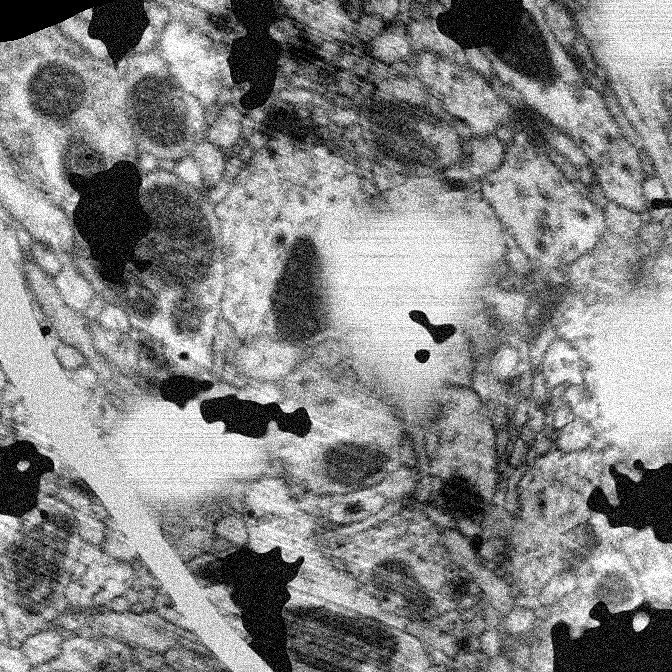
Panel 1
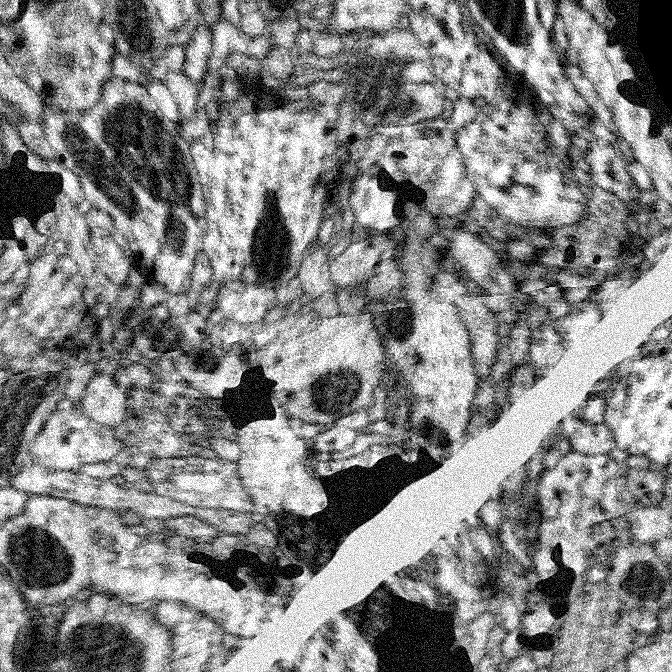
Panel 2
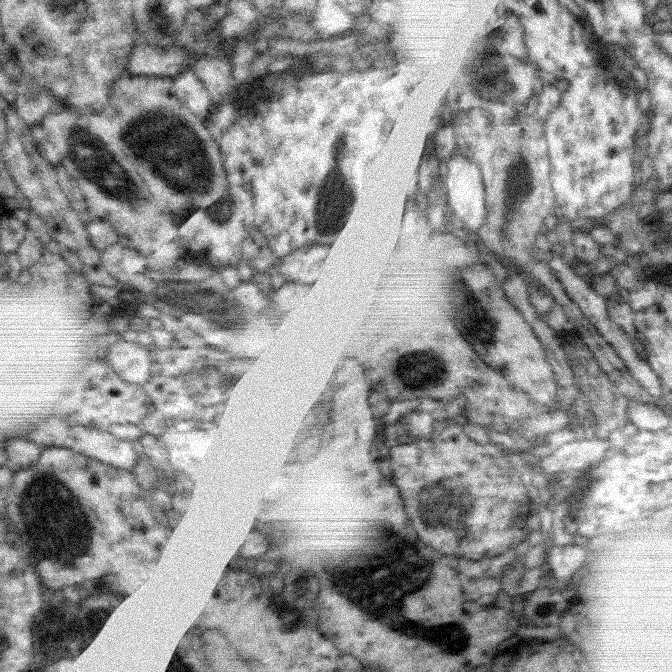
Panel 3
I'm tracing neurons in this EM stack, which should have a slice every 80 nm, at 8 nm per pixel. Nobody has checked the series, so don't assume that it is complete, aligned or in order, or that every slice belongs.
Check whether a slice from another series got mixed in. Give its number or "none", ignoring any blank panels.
none

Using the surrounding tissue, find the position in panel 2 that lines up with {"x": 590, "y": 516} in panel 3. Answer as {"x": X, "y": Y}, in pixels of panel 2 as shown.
{"x": 546, "y": 567}

